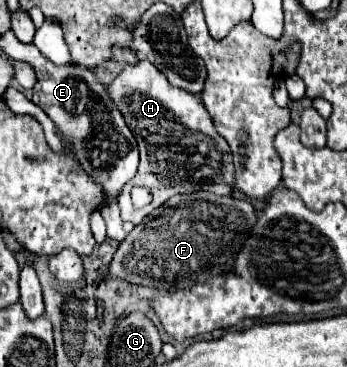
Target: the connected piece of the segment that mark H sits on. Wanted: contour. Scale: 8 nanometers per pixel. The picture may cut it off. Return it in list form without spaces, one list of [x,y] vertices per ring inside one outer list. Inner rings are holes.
[[[137,61],[133,65],[125,63],[123,71],[105,89],[125,117],[125,123],[133,131],[141,151],[137,175],[123,187],[117,197],[123,221],[137,225],[157,205],[165,203],[175,193],[205,189],[215,195],[231,195],[231,189],[235,185],[231,151],[227,147],[227,141],[215,131],[211,117],[199,103],[197,95],[191,95],[167,83],[165,75],[159,73],[157,67],[149,61]],[[131,187],[147,187],[153,195],[151,203],[135,209],[129,197]]]

